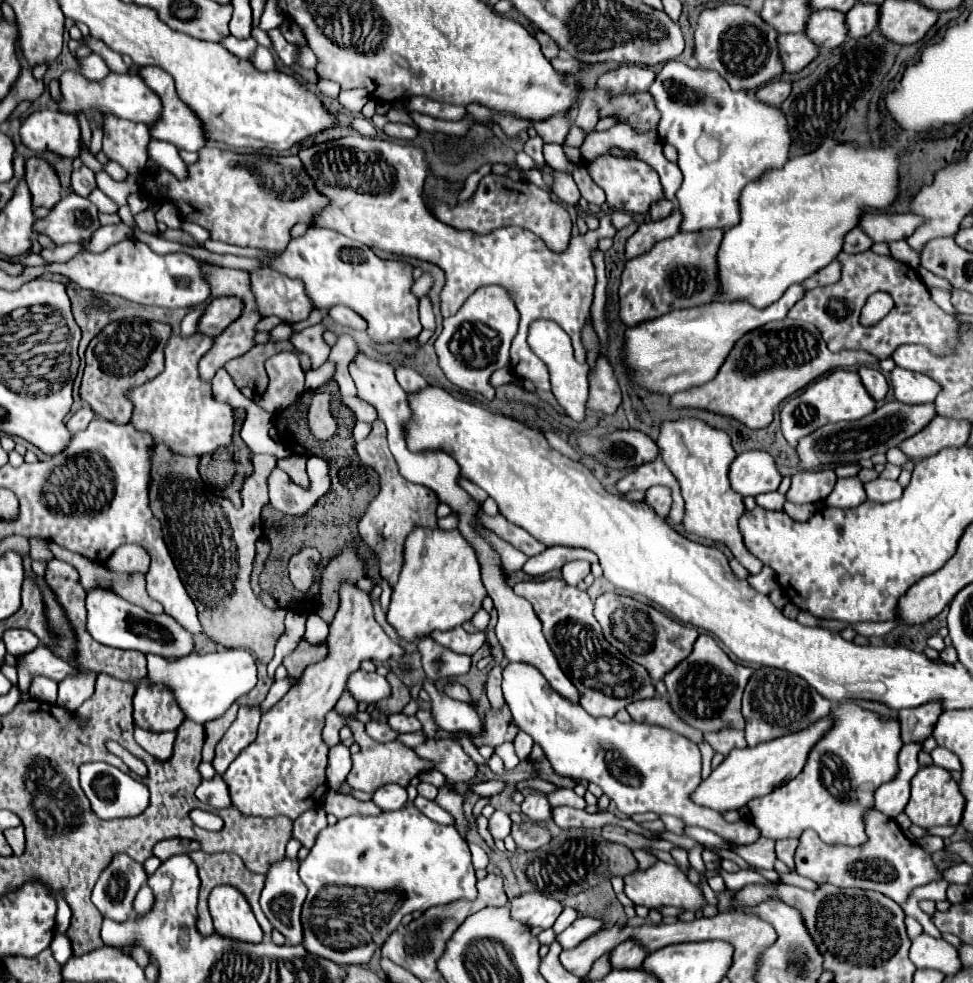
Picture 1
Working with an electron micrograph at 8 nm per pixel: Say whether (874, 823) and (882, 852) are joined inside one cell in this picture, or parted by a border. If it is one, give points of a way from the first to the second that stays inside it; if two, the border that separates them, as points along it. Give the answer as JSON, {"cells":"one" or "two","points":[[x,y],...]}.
{"cells":"one","points":[[875,837]]}

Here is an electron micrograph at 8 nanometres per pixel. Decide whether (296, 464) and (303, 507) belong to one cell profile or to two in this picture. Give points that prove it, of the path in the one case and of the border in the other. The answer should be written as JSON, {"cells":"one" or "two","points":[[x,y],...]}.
{"cells":"two","points":[[282,468],[284,472],[287,472],[289,474],[289,477],[291,477],[291,479],[295,483],[305,486]]}

